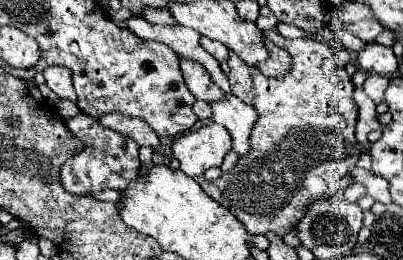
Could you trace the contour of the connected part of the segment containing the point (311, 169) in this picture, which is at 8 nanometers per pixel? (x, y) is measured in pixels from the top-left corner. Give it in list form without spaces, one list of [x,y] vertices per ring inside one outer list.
[[[272,29],[264,32],[264,37],[292,55],[292,69],[286,77],[270,79],[256,69],[250,69],[236,53],[230,53],[230,87],[232,93],[244,103],[252,105],[258,111],[258,121],[252,129],[252,151],[238,161],[238,165],[230,173],[222,173],[216,181],[202,181],[202,191],[218,201],[224,207],[234,207],[234,217],[244,223],[246,231],[252,235],[264,235],[274,231],[278,235],[286,235],[292,225],[296,225],[310,205],[320,199],[330,199],[336,193],[344,193],[344,189],[352,183],[352,169],[360,157],[360,145],[354,137],[356,121],[358,121],[358,105],[352,99],[354,83],[346,73],[346,61],[336,57],[334,49],[326,43],[320,43],[312,37],[286,39]]]

